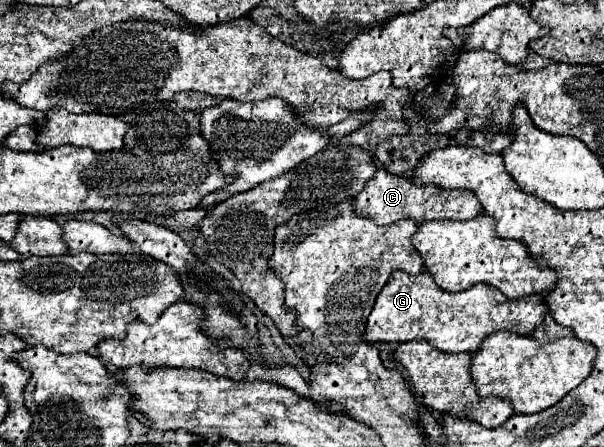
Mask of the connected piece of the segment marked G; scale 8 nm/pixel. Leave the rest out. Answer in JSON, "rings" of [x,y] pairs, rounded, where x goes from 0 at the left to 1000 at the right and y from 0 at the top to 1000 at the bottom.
{"rings":[[[667,606],[647,611],[631,660],[624,660],[618,696],[604,732],[604,758],[621,763],[684,763],[704,758],[727,785],[740,790],[786,790],[796,776],[796,763],[820,740],[849,740],[859,749],[879,749],[886,727],[906,700],[899,660],[882,655],[859,669],[836,664],[826,647],[813,638],[786,638],[773,651],[743,655],[730,647],[710,606],[694,615],[677,615]]]}

